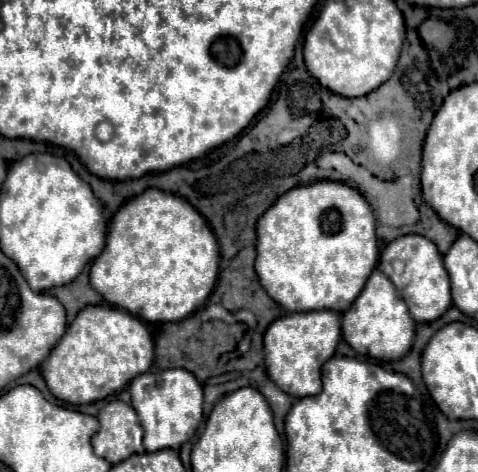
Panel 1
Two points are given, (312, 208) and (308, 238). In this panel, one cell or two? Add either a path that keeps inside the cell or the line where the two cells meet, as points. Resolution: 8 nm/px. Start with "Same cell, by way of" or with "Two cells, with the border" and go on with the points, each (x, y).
Same cell, by way of (308, 222)

